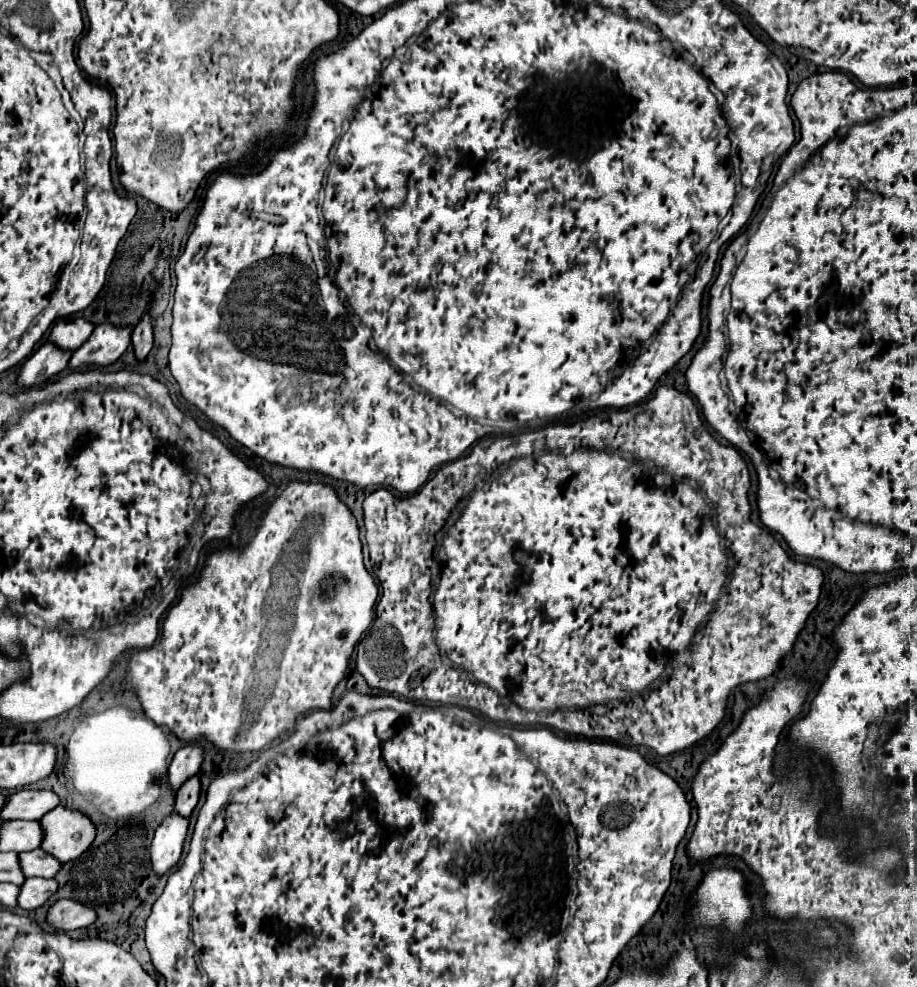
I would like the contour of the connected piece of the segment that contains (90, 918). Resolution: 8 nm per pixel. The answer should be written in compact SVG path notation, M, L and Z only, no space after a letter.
M57 900L45 916L47 924L57 930L77 930L95 922L95 910L73 900Z

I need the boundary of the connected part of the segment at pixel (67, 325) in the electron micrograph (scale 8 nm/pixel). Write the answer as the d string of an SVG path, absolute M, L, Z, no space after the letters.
M69 318L69 320L59 320L47 338L47 342L55 344L61 350L75 352L93 332L93 324L83 320L83 318Z

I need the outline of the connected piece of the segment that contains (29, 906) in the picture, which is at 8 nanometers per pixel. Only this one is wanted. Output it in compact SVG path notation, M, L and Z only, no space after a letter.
M25 878L21 884L19 896L17 896L17 906L23 910L35 910L47 902L47 898L57 890L55 880L45 880L45 878Z

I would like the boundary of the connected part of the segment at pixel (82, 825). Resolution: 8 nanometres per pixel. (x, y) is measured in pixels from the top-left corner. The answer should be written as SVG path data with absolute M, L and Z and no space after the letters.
M63 806L43 816L41 828L45 828L45 842L41 842L41 848L61 862L81 856L95 836L95 826L85 814Z

